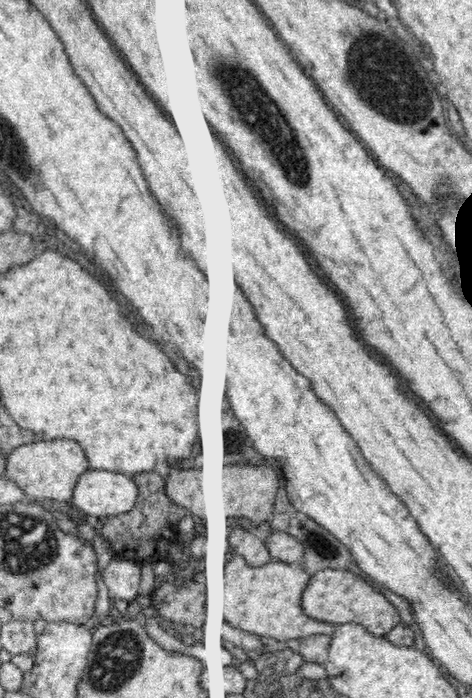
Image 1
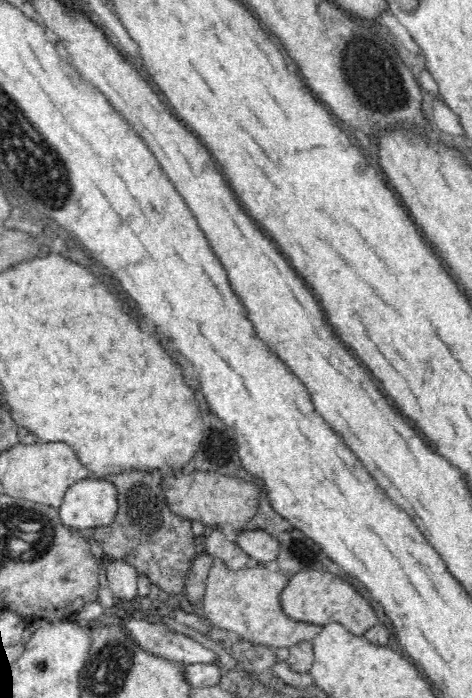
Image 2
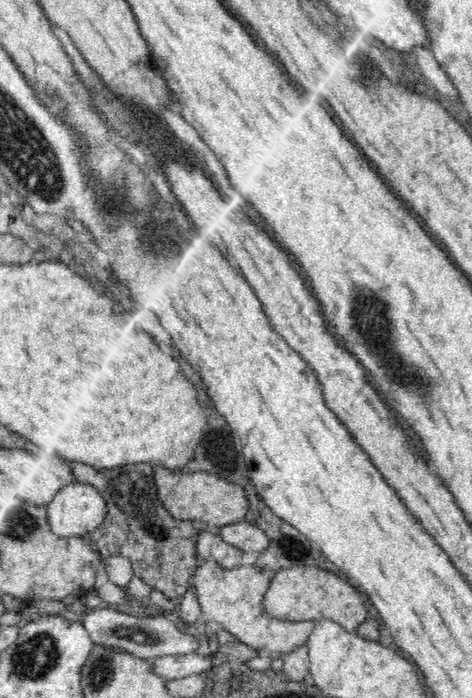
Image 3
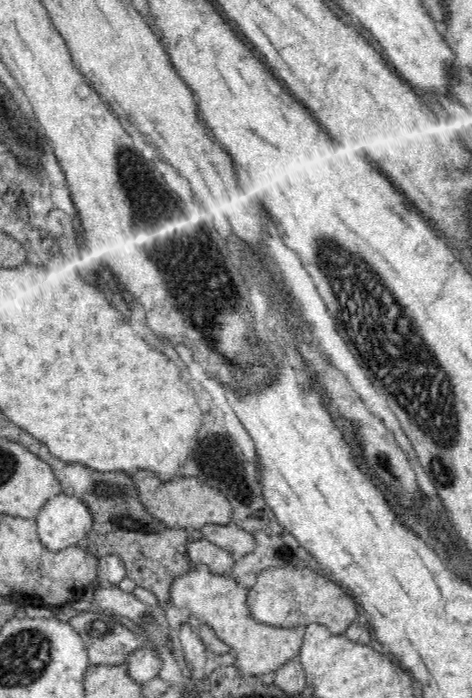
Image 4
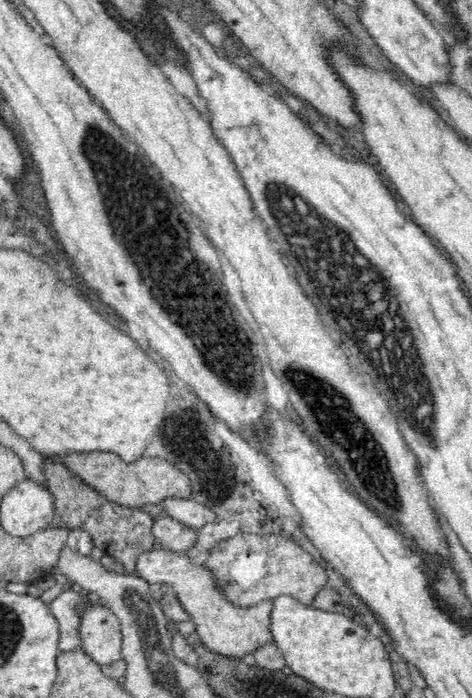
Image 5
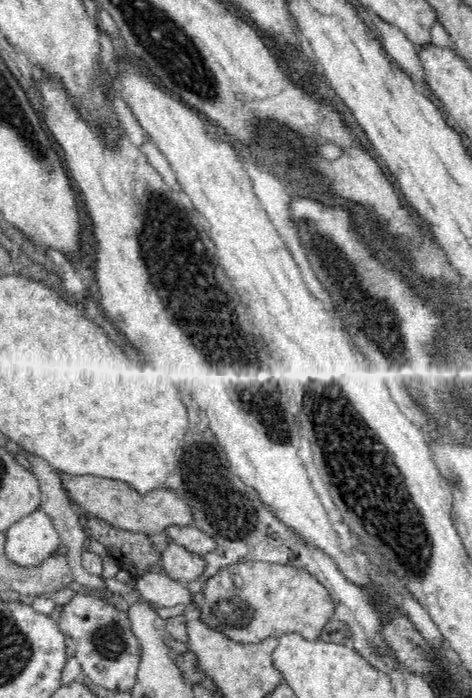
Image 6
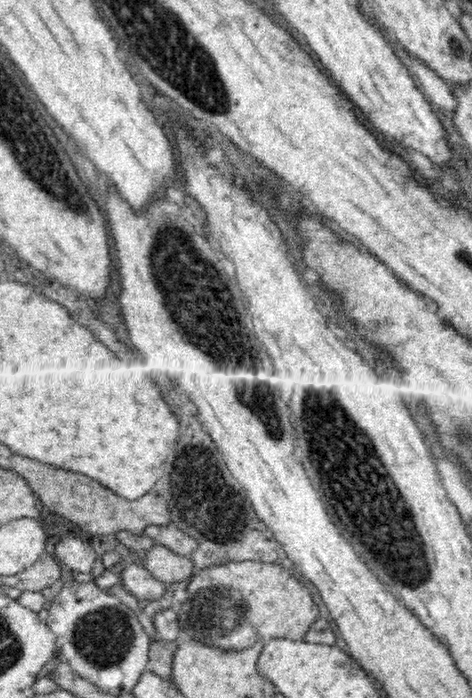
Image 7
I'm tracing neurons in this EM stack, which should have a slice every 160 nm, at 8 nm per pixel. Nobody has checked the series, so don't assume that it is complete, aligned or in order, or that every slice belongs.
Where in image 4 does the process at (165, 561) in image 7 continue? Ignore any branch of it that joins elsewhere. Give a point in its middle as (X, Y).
(202, 552)

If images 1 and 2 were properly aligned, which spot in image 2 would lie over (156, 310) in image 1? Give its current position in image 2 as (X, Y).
(166, 309)

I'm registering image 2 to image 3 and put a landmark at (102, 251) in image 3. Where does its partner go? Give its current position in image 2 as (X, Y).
(105, 246)

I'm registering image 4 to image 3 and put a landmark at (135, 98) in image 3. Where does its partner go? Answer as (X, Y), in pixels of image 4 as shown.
(133, 95)

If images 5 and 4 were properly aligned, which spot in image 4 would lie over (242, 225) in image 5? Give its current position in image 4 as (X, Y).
(276, 253)

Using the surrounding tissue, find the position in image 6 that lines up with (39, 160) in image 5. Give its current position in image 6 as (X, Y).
(67, 183)

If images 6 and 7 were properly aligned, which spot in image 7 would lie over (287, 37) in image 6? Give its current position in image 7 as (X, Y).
(287, 36)

